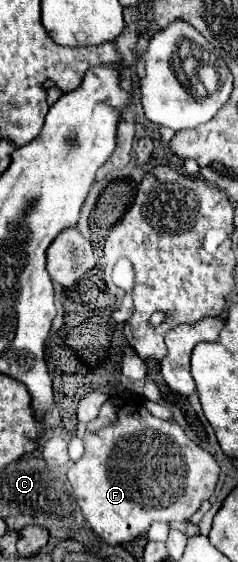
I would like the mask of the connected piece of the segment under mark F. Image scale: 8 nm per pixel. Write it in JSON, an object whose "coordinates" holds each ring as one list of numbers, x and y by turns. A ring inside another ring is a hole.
{"coordinates":[[140,403,120,407,116,413,116,423,106,425,96,433,86,433,84,445,86,453,68,469,68,481,74,489,84,519,110,545,128,543,146,535,152,521,188,521,198,511,202,501,210,499,220,475,216,459,188,439,180,425,150,415,150,411],[132,463,140,463,142,467,132,469]]}

